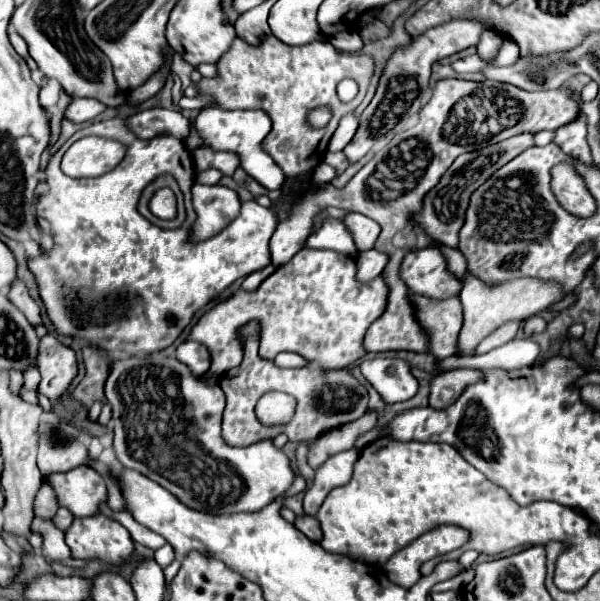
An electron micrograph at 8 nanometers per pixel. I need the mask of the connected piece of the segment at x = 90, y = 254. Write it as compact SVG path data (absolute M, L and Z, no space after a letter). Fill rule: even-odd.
M109 119L109 121L93 123L91 127L77 131L53 155L45 173L47 173L49 193L39 199L37 217L43 217L51 223L51 235L55 239L55 247L47 255L41 253L37 259L29 259L29 269L33 271L33 275L39 283L39 295L43 299L47 313L49 313L51 321L55 323L57 331L77 337L81 341L85 339L93 347L105 351L107 355L119 355L119 357L151 355L151 353L157 353L157 351L169 347L181 335L181 331L191 323L193 315L201 307L205 307L209 301L219 297L221 291L225 291L237 279L265 269L271 263L267 243L279 221L277 207L289 205L291 191L301 189L301 185L297 185L297 179L287 179L283 183L281 197L275 203L271 203L271 207L261 207L255 201L243 201L239 217L233 223L229 223L221 233L217 233L215 237L211 237L203 243L191 243L189 229L193 227L195 217L197 217L195 209L191 205L191 187L195 183L195 165L193 165L191 151L185 147L185 143L171 135L161 135L161 137L143 141L143 139L137 139L135 135L131 135L131 131L125 127L123 119ZM89 135L103 135L107 139L123 143L127 147L123 161L113 171L109 171L101 177L95 177L95 179L67 177L59 167L65 149L75 139L89 137ZM161 175L173 175L185 195L187 219L179 229L163 231L163 229L151 225L137 211L137 201L139 201L143 189Z

